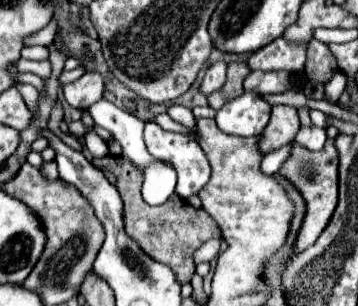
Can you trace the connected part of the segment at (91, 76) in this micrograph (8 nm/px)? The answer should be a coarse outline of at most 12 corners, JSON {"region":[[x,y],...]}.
{"region":[[100,72],[64,84],[70,106],[86,110],[104,94]]}

